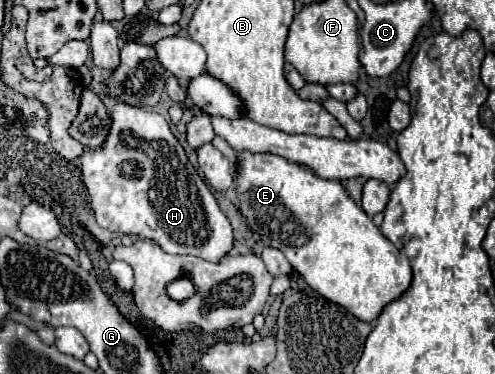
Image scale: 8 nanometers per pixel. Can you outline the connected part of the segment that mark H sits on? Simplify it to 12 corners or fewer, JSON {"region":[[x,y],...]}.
{"region":[[160,113],[82,155],[98,225],[220,261],[232,227]]}

